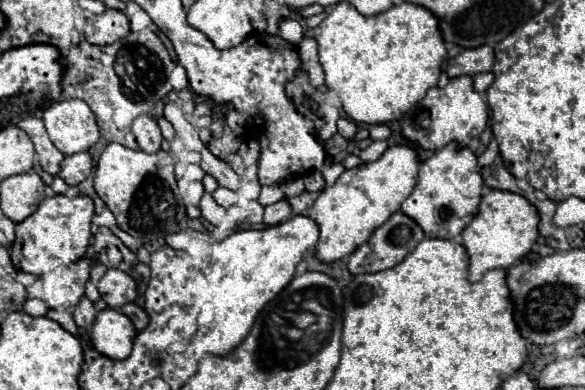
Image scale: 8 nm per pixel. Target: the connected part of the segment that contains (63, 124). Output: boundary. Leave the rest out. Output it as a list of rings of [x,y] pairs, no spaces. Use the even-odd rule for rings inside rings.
[[[64,99],[50,105],[44,115],[50,141],[64,155],[88,151],[100,137],[94,113],[82,99]]]

